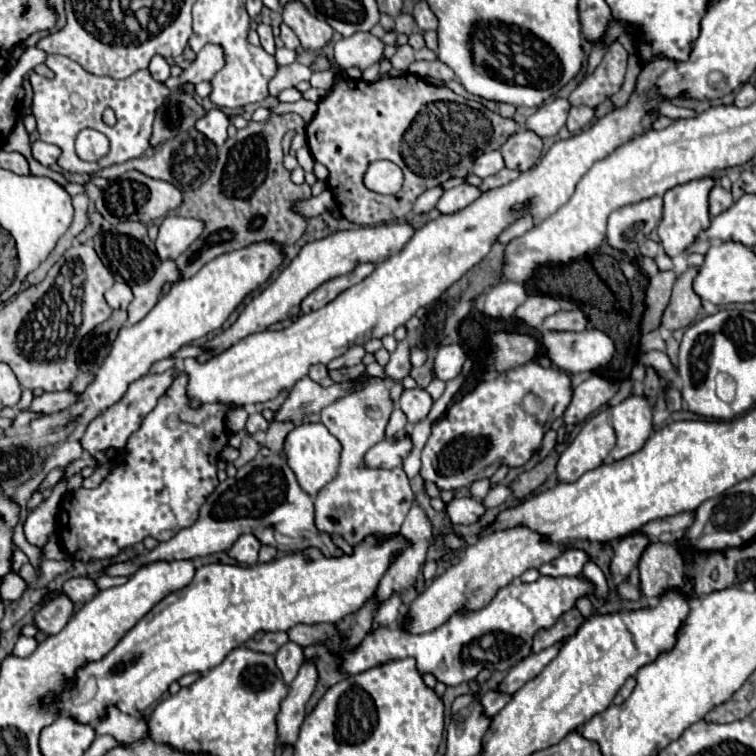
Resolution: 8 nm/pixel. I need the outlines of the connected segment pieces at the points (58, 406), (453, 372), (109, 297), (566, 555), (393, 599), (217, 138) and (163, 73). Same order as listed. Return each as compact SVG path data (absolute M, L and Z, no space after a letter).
M65 390L65 392L47 392L39 398L33 398L31 404L31 412L43 412L43 414L53 414L53 412L61 412L67 410L71 404L75 404L79 398L77 392Z
M459 344L441 346L435 356L435 376L443 382L457 378L463 370L465 360L467 360L467 356Z
M117 282L107 294L105 294L105 300L111 308L127 308L129 302L133 300L133 294L131 294L131 288L125 284L125 282Z
M571 548L563 552L559 558L543 564L539 572L543 576L579 576L587 562L589 562L589 554L585 550Z
M393 592L393 594L381 604L381 608L379 608L379 612L377 612L375 620L373 620L373 628L375 628L375 626L381 626L381 624L385 624L385 626L393 624L393 622L399 618L401 604L403 604L401 594L399 594L399 592Z
M213 108L207 112L205 118L197 120L195 128L207 136L215 146L223 146L225 140L227 140L227 126L229 126L229 120L227 120L227 114Z
M155 56L151 60L151 64L149 64L149 72L151 72L151 76L157 82L165 82L169 78L169 64L167 64L167 60L161 58L161 56Z

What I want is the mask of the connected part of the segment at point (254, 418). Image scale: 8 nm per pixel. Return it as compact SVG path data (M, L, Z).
M253 412L253 414L249 414L249 418L247 418L245 430L251 432L251 434L259 434L259 432L265 432L267 426L269 426L269 422L267 422L259 412Z

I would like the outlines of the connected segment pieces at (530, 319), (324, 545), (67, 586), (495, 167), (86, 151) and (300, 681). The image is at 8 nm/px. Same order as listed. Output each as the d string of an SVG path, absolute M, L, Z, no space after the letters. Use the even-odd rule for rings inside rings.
M529 296L521 308L517 308L517 318L523 320L529 328L541 328L543 320L555 312L559 312L560 304L551 296Z
M285 452L269 454L269 456L257 456L249 464L237 470L235 478L227 478L217 486L213 494L207 496L205 504L199 508L199 518L193 526L183 528L173 540L161 542L155 550L151 550L147 556L139 556L133 562L115 564L109 566L109 576L133 576L133 572L141 564L149 564L155 560L189 560L189 558L201 558L215 552L227 552L233 542L241 534L253 534L261 544L281 548L283 552L299 552L301 548L317 548L327 558L341 556L341 548L333 544L329 536L321 536L317 528L313 528L313 500L303 488L299 486L293 470L287 464ZM281 530L283 536L287 536L287 544L279 544L275 540L275 534Z
M69 578L63 584L63 590L61 592L65 596L69 596L73 604L79 604L79 602L89 602L99 590L97 590L95 582L89 580L89 578Z
M493 150L493 152L487 152L485 156L479 156L473 164L473 174L479 176L479 178L487 178L487 176L493 176L497 174L501 168L503 168L503 160L501 160L501 152L499 150Z
M81 130L77 136L77 156L81 160L99 160L109 152L109 140L97 130Z
M311 662L299 668L297 678L289 684L289 692L281 702L281 710L277 714L277 744L293 746L297 740L297 728L301 728L301 720L305 718L305 706L315 690L317 670Z

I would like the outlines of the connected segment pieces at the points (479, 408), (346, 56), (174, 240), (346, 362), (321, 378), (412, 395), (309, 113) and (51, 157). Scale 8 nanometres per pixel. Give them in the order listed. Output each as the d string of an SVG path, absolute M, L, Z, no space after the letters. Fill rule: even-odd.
M531 362L501 372L491 380L483 380L433 424L431 436L421 452L421 476L427 482L435 482L439 490L457 490L471 486L471 482L479 478L491 478L503 464L509 468L523 466L533 450L541 446L543 434L551 428L555 416L563 416L571 398L571 374L557 366L543 368L541 364ZM527 392L533 392L543 400L541 414L529 416L521 408L521 400ZM509 416L513 418L511 428L507 424Z
M355 32L353 36L335 42L333 60L341 70L365 70L383 58L383 48L385 44L371 32Z
M167 216L159 226L159 236L155 240L157 256L161 260L175 260L181 252L197 240L197 236L203 232L203 224L193 218L183 216Z
M353 346L353 348L349 348L345 354L341 354L339 358L333 358L333 360L327 364L327 368L329 368L329 370L335 370L335 368L345 368L345 366L355 366L355 364L361 362L363 356L365 356L363 346Z
M315 364L315 366L311 366L309 368L309 378L313 380L313 382L321 382L323 386L327 386L327 384L333 384L331 380L329 380L329 376L327 376L327 368L323 366L323 364Z
M421 388L405 390L399 400L399 408L409 418L409 424L417 424L417 422L425 420L431 406L433 406L433 398L427 394L427 390L421 390Z
M299 100L299 102L293 102L293 104L279 104L277 108L273 108L273 112L277 114L287 114L287 112L295 112L299 114L307 124L311 122L313 114L315 114L315 102L309 102L309 100Z
M37 140L31 144L31 154L43 166L53 166L57 162L57 156L61 154L61 150L53 144L45 144L43 140Z

